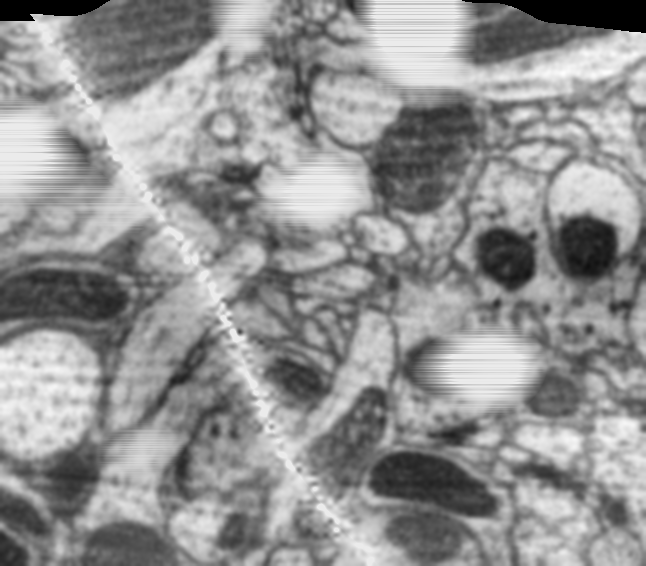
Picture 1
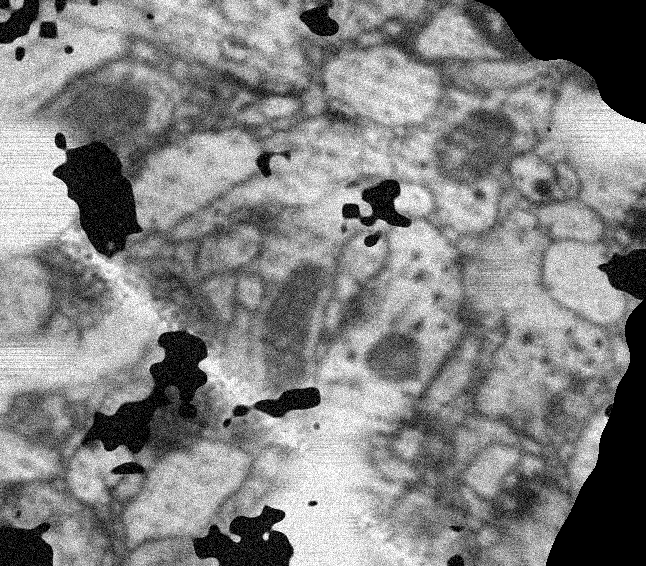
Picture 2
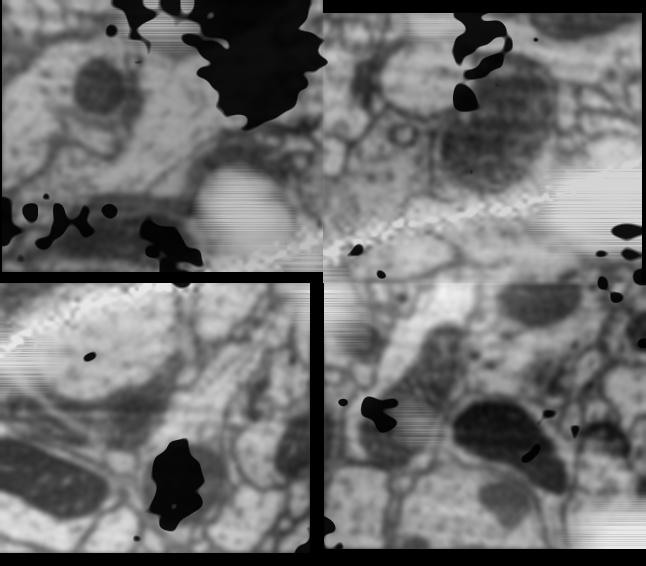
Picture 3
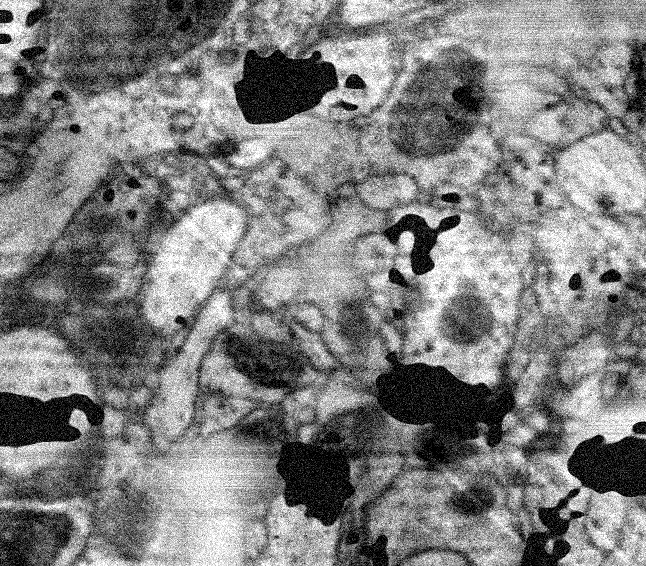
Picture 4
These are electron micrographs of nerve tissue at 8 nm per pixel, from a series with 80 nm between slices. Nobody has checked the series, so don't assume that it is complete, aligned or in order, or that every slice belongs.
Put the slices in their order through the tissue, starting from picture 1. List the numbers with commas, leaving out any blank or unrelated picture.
1, 3, 4, 2

